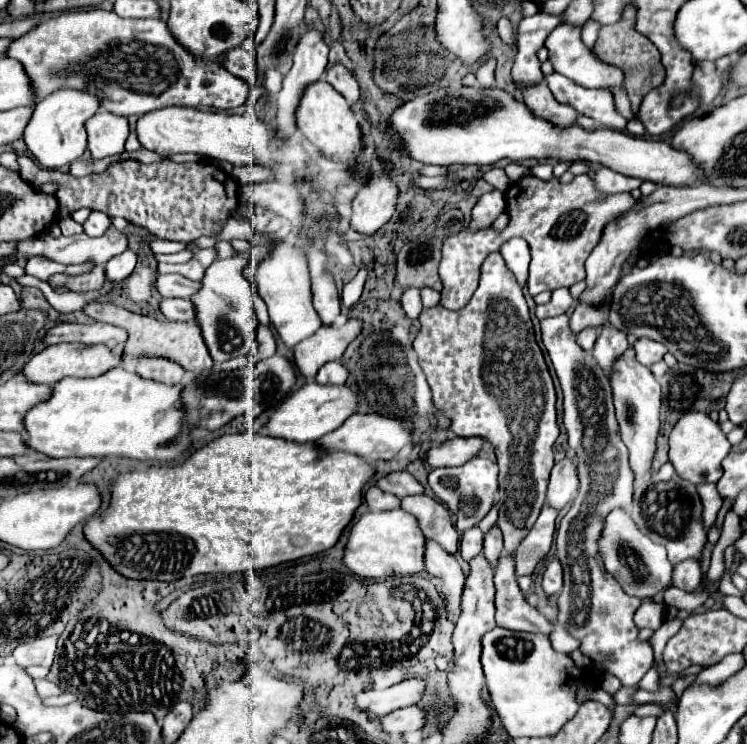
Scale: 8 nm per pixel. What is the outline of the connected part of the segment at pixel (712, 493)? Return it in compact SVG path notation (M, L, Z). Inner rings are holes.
M702 482L700 486L698 486L698 494L700 494L700 498L702 498L702 504L704 504L704 512L702 512L702 516L704 516L704 526L706 526L706 530L714 524L714 520L716 520L716 516L718 516L718 510L722 508L722 496L718 494L718 490L716 490L716 484L710 484L710 482Z

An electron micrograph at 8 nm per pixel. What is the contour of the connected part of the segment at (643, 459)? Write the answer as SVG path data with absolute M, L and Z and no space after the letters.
M628 348L614 362L610 382L612 382L612 390L614 390L614 406L616 406L616 418L620 424L622 440L630 452L630 470L634 474L634 478L646 476L652 470L652 460L656 454L656 438L660 432L660 402L662 402L660 384L656 382L650 368L642 366L634 358L632 348Z

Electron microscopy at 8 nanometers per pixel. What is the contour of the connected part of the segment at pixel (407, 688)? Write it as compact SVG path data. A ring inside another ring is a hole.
M418 678L404 680L386 690L366 690L356 696L356 704L362 710L368 710L376 716L386 716L398 708L418 704L424 696L426 682Z

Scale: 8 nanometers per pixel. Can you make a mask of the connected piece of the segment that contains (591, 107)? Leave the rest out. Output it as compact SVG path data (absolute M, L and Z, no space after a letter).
M552 72L546 78L548 88L552 90L554 98L560 104L568 104L572 108L576 108L580 114L594 118L602 128L610 128L610 130L626 130L628 120L620 118L620 114L616 114L614 102L612 102L612 94L608 94L606 90L590 90L590 88L582 88L580 84L572 82L570 78Z

